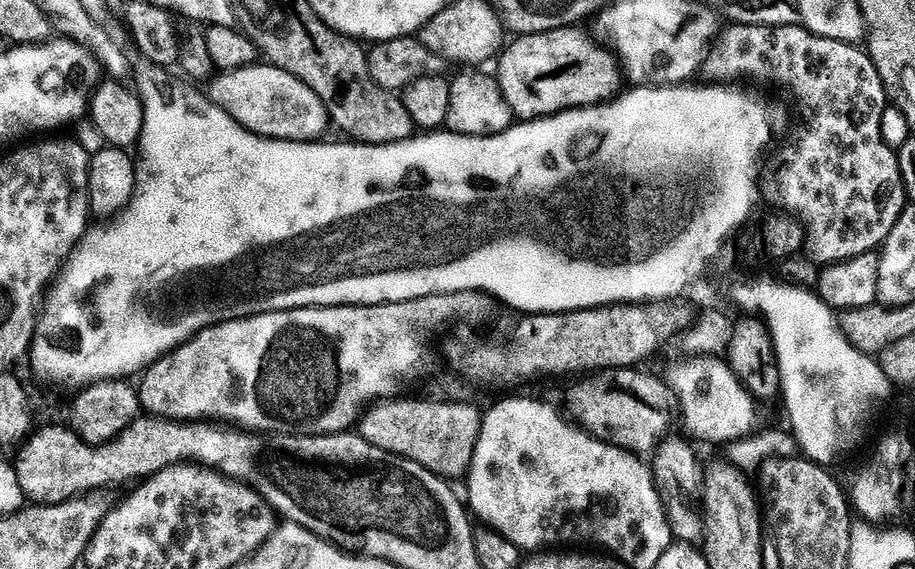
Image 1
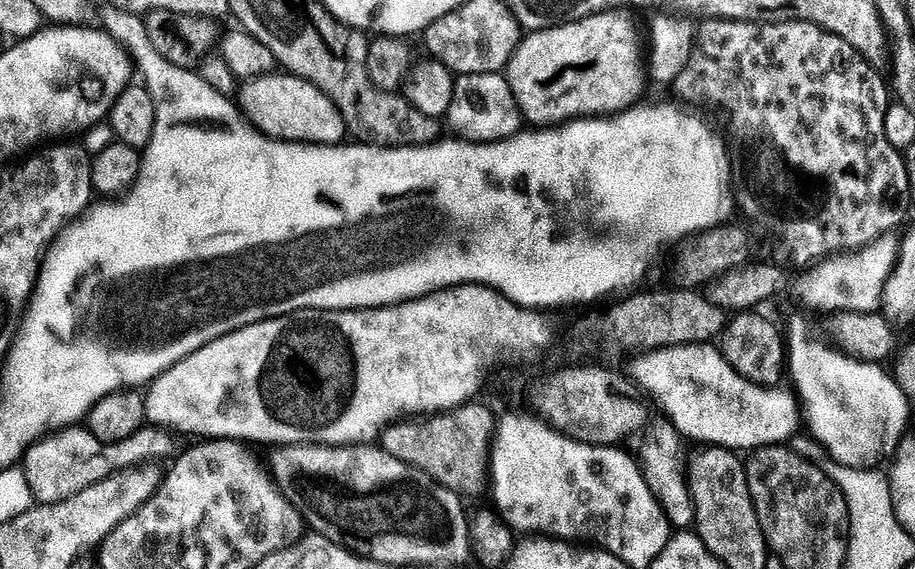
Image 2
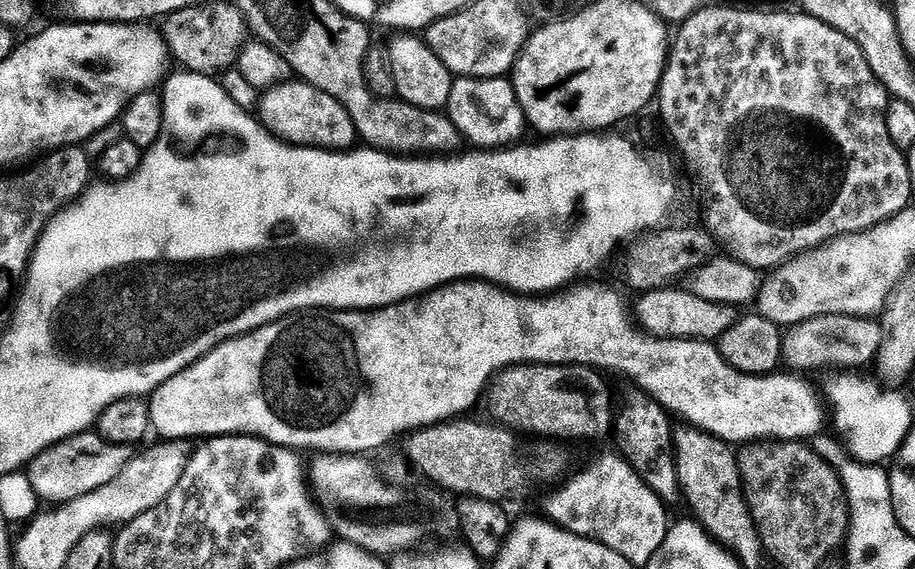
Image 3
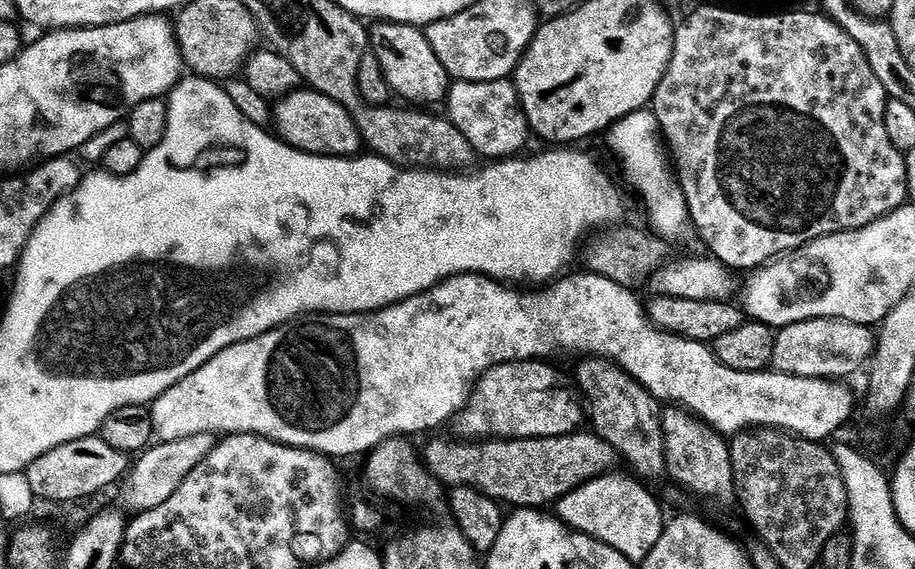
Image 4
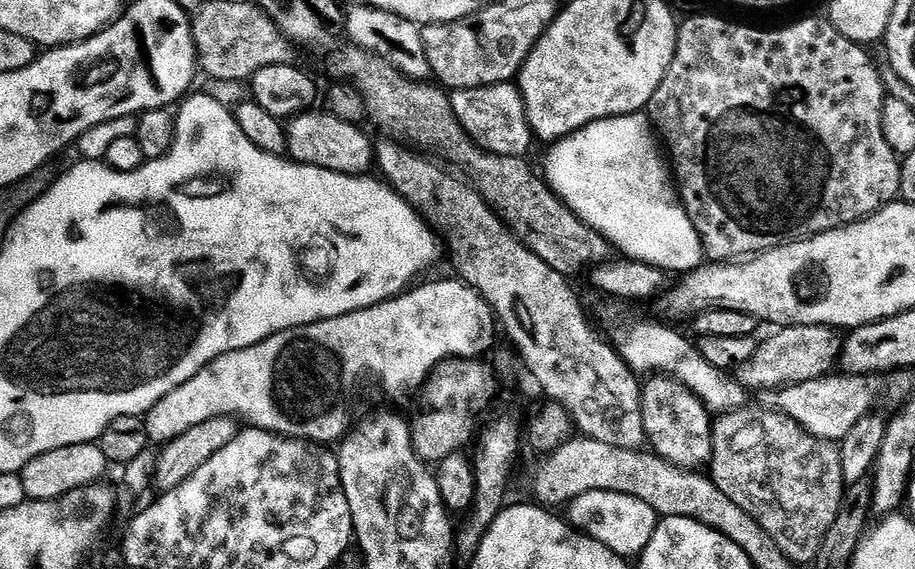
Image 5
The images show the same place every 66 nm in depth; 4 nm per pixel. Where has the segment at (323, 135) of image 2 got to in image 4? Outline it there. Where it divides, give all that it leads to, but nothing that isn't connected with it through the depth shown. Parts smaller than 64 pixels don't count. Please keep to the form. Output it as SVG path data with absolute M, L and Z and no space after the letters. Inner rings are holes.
M293 90L287 96L277 99L274 107L276 107L275 135L291 148L297 148L300 152L309 152L311 156L349 158L361 151L359 130L350 122L347 110L326 94L311 90Z

